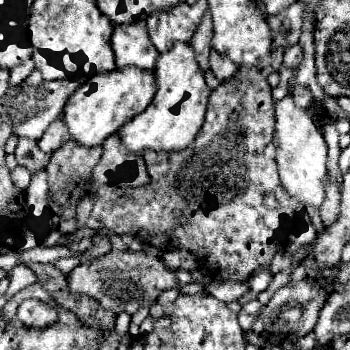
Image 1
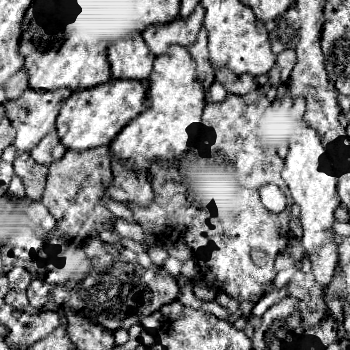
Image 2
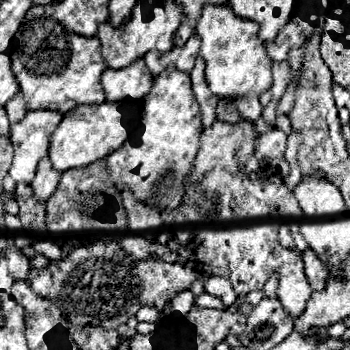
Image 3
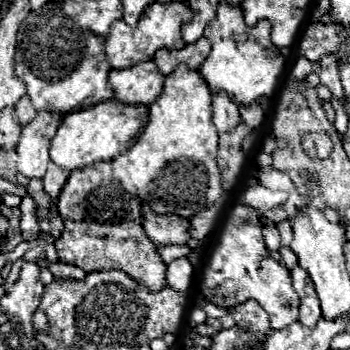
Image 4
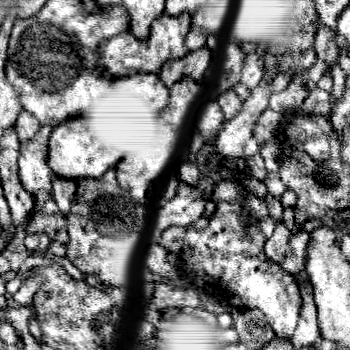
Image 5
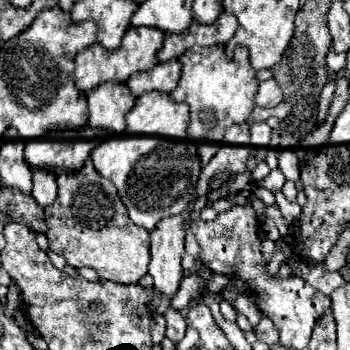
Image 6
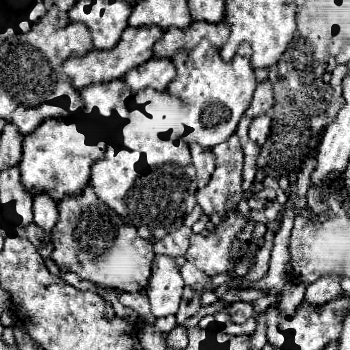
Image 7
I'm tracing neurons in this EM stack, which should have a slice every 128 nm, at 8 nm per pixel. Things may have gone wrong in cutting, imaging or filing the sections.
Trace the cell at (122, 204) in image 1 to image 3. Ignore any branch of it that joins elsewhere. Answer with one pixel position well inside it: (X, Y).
(231, 193)

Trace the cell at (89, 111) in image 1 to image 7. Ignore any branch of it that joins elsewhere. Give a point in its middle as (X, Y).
(57, 159)

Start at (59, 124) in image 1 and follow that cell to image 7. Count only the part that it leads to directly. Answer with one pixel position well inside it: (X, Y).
(45, 209)

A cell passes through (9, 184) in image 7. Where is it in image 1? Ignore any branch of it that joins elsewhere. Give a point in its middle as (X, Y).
(29, 109)

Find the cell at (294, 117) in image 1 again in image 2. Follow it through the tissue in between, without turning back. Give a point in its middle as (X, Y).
(308, 173)

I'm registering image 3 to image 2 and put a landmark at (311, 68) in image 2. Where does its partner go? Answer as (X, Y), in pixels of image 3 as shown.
(312, 80)

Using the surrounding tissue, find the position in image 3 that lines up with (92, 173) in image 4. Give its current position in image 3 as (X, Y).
(79, 183)

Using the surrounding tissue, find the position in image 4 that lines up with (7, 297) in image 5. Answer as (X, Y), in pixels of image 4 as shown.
(4, 297)

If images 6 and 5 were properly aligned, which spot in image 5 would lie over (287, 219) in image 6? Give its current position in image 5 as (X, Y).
(275, 224)

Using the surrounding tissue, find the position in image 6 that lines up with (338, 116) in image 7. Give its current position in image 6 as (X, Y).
(337, 128)

